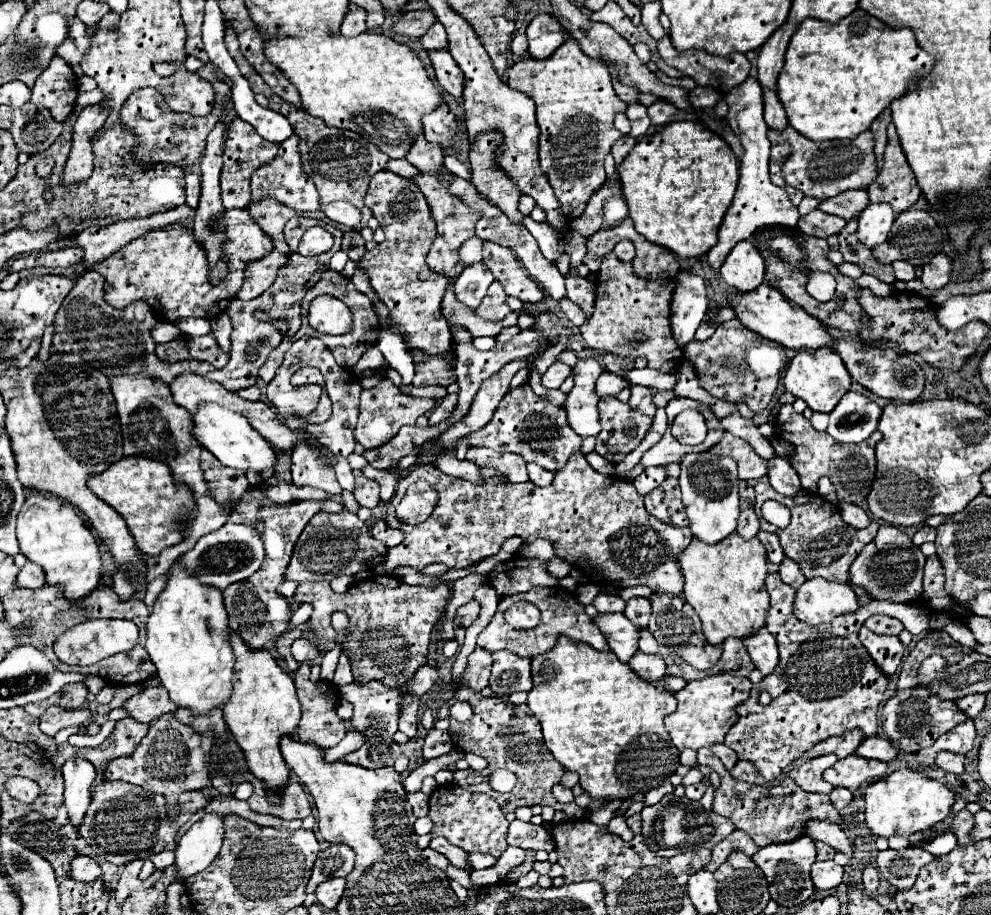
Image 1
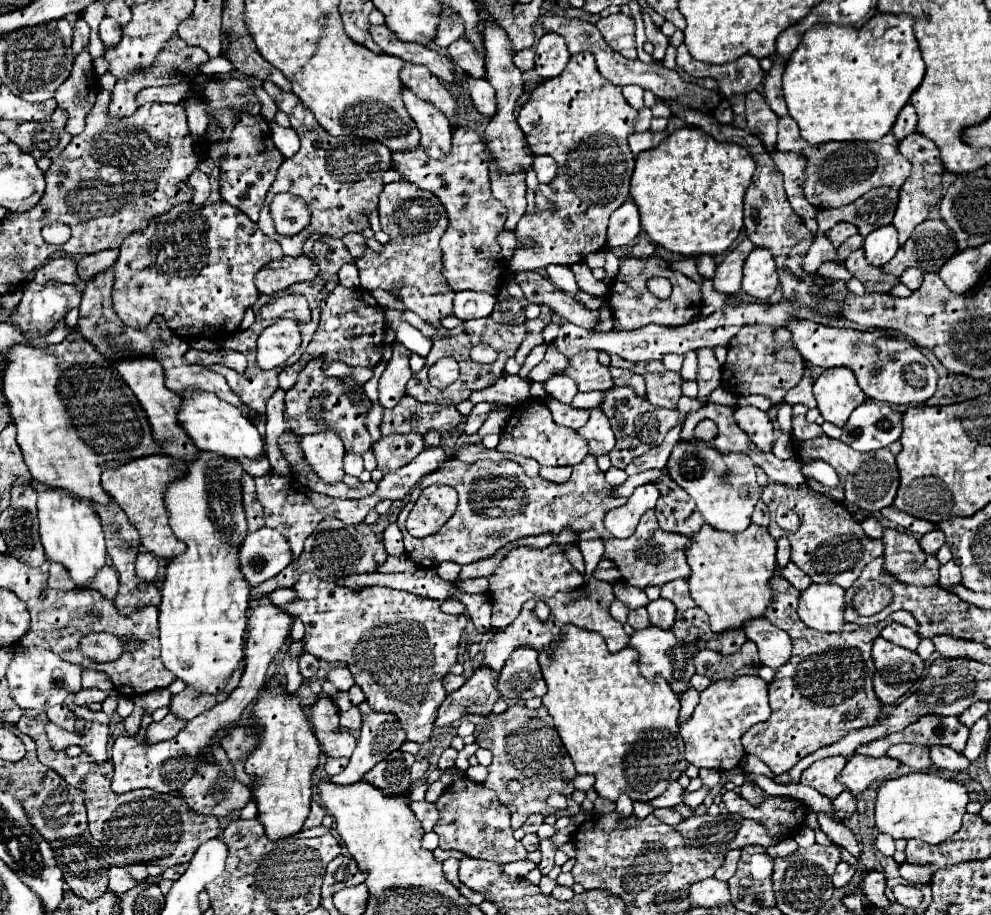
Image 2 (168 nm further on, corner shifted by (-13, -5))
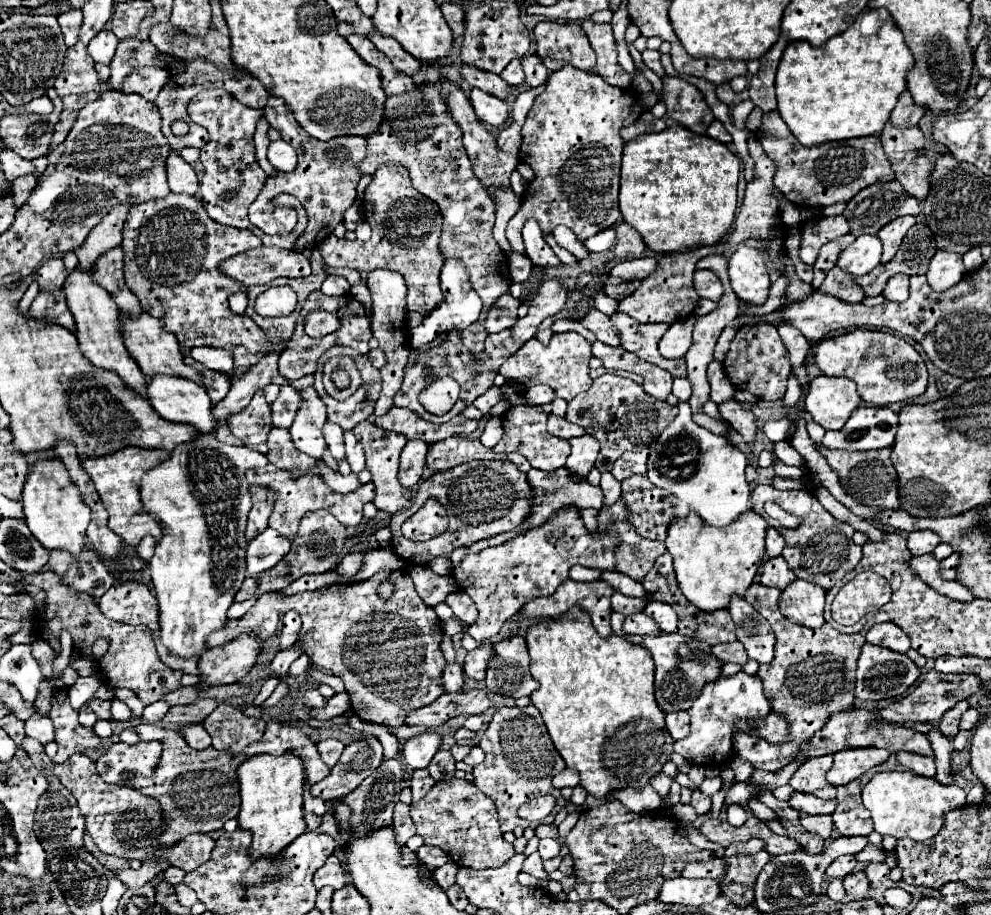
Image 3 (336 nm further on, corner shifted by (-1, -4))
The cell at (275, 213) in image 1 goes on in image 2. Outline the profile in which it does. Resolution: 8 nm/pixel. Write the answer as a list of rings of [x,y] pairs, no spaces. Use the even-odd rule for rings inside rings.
[[[263,82],[263,88],[275,100],[277,108],[289,114],[291,128],[295,128],[295,132],[301,138],[301,148],[295,156],[287,158],[281,164],[277,178],[267,194],[265,206],[261,210],[261,218],[257,222],[259,230],[263,234],[267,234],[269,238],[277,240],[281,244],[285,256],[299,256],[301,246],[311,232],[321,232],[321,234],[329,234],[335,238],[343,238],[349,232],[363,232],[365,228],[369,228],[369,214],[377,210],[379,194],[383,190],[381,172],[391,168],[391,150],[387,146],[383,146],[381,142],[373,142],[367,138],[357,138],[357,136],[333,138],[327,130],[321,130],[321,126],[317,126],[317,120],[313,118],[313,114],[309,110],[305,110],[303,106],[299,106],[299,108],[295,106],[293,94],[283,92],[281,88],[273,86],[273,82]],[[281,192],[309,196],[307,208],[311,212],[311,222],[299,234],[283,236],[283,234],[277,234],[277,230],[275,230],[275,224],[273,224],[273,218],[269,212],[269,204],[271,204],[273,196],[277,196]]]

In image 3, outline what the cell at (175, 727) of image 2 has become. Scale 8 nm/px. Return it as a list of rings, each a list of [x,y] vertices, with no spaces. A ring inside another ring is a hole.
[[[199,699],[191,705],[177,705],[163,717],[163,725],[185,725],[185,723],[203,723],[205,717],[217,707],[215,699]]]

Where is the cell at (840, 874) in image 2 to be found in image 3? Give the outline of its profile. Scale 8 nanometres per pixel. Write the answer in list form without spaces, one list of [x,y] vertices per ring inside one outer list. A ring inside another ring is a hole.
[[[841,855],[841,857],[837,857],[837,859],[827,867],[827,875],[833,877],[833,879],[835,879],[835,877],[837,877],[837,879],[843,879],[843,877],[847,877],[849,873],[853,873],[855,865],[857,865],[855,855]]]

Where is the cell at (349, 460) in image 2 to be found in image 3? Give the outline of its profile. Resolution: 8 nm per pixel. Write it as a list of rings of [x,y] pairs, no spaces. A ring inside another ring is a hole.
[[[331,421],[325,423],[323,427],[323,437],[329,445],[329,451],[333,453],[333,457],[337,461],[345,459],[345,447],[343,447],[343,429],[339,429],[339,425],[333,425]]]

